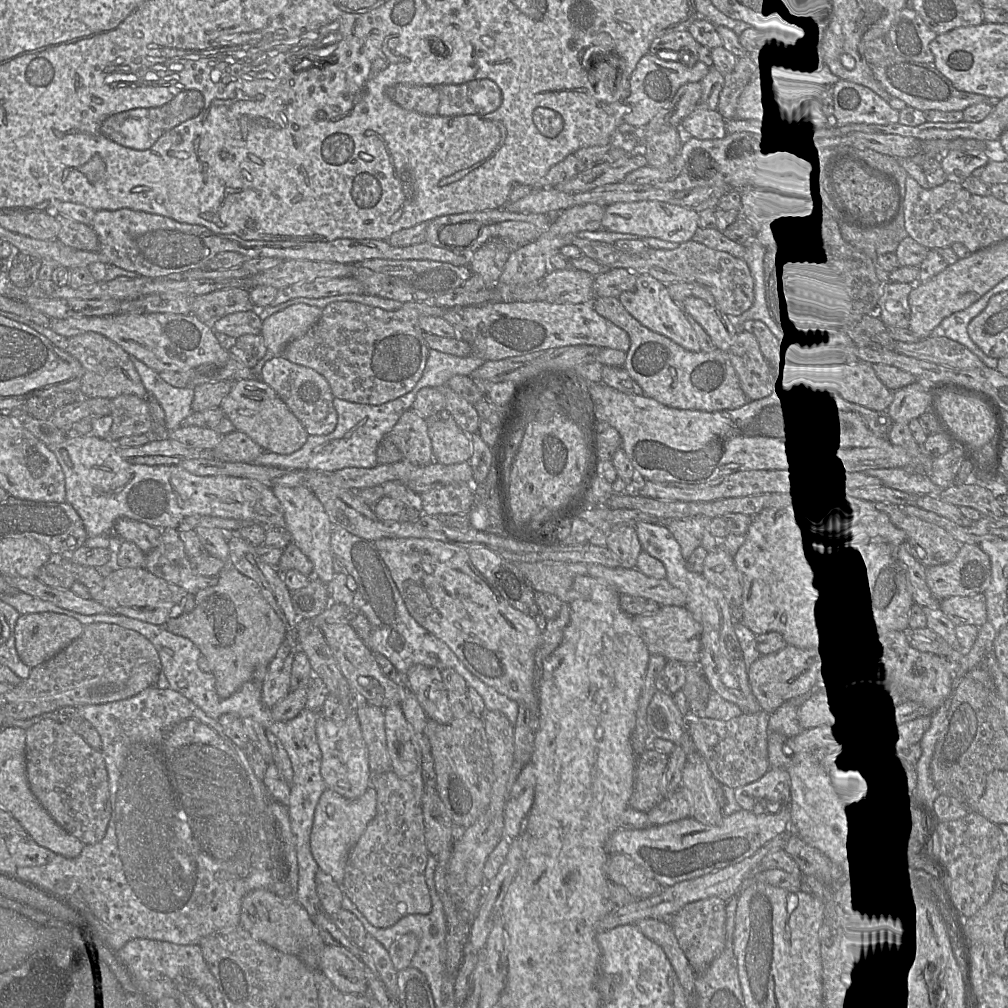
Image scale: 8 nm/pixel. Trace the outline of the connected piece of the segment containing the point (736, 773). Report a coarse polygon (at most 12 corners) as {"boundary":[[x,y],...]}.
{"boundary":[[764,711],[686,726],[715,779],[735,790],[768,760]]}

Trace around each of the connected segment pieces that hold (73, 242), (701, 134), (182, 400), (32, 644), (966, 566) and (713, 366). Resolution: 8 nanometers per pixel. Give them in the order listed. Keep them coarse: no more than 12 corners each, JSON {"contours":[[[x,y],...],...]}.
{"contours":[[[56,215],[57,239],[63,244],[97,252],[95,231],[81,222]],[[698,104],[679,125],[686,141],[722,139],[726,120]],[[136,357],[148,394],[165,413],[168,432],[192,411],[193,388],[177,388]],[[52,612],[21,615],[17,653],[34,668],[64,650],[84,625]],[[961,544],[952,561],[927,567],[938,600],[983,594],[990,559]],[[616,297],[599,315],[628,333],[623,367],[670,408],[749,402],[729,351],[688,351],[643,326]]]}

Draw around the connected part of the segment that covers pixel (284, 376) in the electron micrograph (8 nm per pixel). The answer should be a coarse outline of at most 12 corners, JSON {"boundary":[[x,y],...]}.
{"boundary":[[276,355],[261,380],[309,435],[338,418],[326,378]]}

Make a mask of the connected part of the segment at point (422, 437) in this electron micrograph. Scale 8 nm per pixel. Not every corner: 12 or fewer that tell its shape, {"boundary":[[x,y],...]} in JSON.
{"boundary":[[411,408],[389,434],[403,459],[434,461],[428,422]]}

